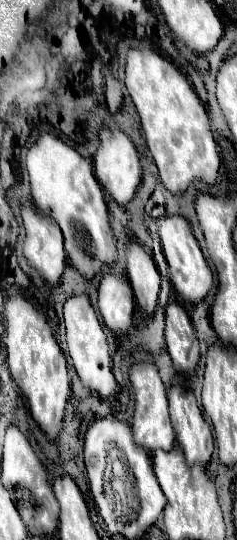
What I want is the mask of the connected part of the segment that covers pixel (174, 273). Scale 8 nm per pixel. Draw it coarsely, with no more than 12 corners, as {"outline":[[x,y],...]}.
{"outline":[[182,215],[158,219],[170,281],[190,303],[212,271]]}

